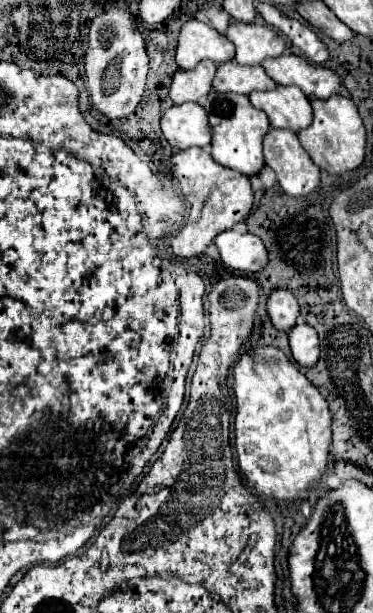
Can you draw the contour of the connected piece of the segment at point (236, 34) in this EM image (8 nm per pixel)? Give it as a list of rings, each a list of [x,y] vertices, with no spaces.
[[[231,23],[225,37],[235,45],[239,65],[261,65],[267,57],[279,57],[285,51],[285,39],[271,25]]]

